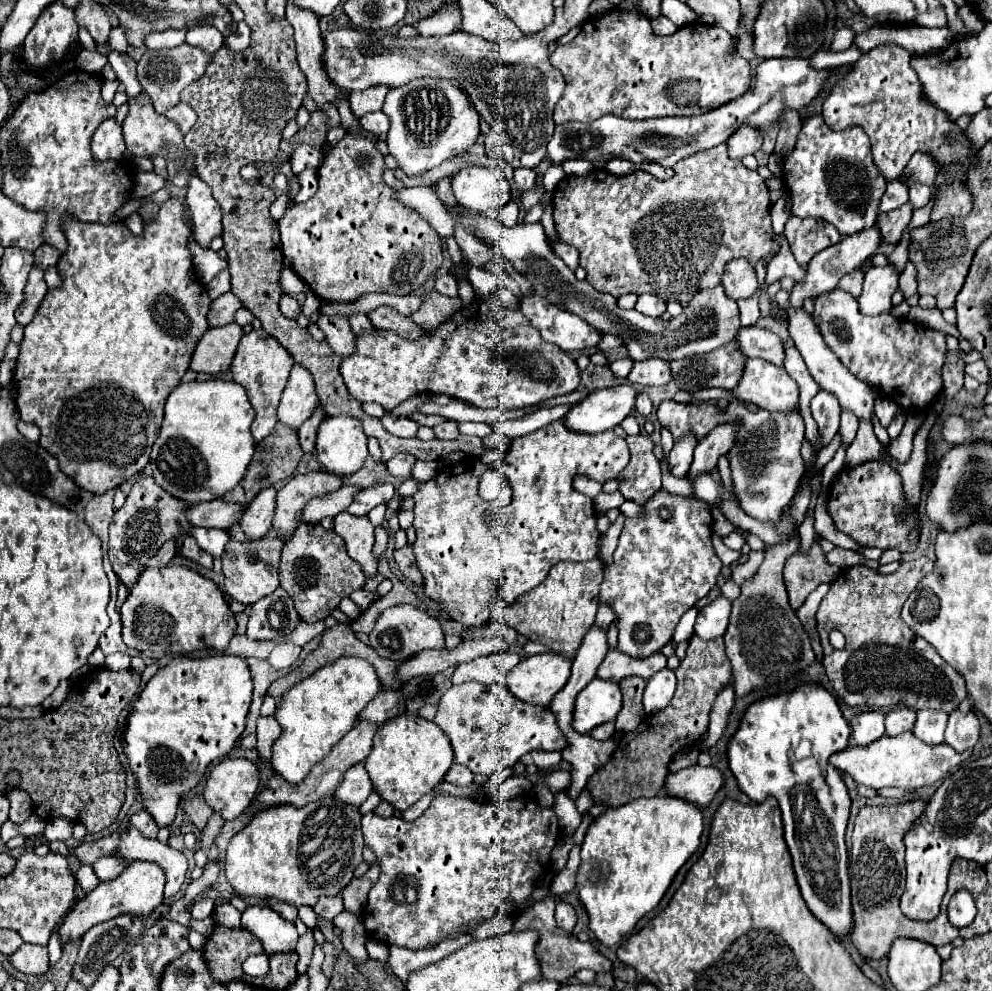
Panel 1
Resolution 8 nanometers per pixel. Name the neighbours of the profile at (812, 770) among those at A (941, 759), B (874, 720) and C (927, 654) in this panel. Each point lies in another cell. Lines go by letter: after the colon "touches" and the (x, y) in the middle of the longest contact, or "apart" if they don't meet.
A: touches (832, 764)
B: touches (850, 728)
C: touches (837, 699)

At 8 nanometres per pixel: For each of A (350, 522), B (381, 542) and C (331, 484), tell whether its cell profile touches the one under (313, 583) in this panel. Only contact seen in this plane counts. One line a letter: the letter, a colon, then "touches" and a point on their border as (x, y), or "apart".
A: touches (348, 553)
B: apart
C: touches (295, 530)

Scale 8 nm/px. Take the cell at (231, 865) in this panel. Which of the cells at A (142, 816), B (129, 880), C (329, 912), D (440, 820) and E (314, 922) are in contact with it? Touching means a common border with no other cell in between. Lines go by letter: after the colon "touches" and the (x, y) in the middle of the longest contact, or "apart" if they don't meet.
A: apart
B: apart
C: touches (325, 895)
D: touches (362, 831)
E: touches (305, 904)

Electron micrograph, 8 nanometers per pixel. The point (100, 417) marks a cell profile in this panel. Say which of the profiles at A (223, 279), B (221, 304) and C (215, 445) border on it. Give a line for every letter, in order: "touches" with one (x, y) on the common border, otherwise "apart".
A: touches (208, 293)
B: touches (207, 314)
C: touches (160, 426)

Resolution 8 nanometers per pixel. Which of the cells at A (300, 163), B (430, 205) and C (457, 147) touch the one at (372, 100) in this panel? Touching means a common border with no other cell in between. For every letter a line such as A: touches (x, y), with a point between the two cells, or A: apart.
A: apart
B: apart
C: touches (384, 98)

